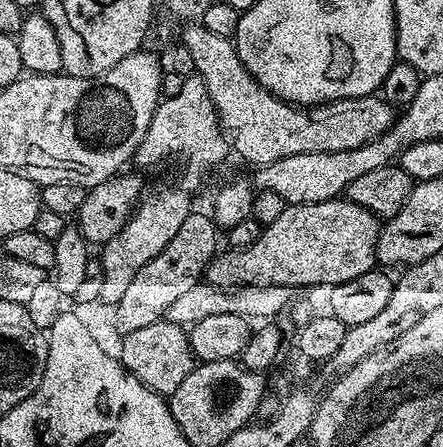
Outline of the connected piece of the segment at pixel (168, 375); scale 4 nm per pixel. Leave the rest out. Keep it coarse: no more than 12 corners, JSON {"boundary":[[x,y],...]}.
{"boundary":[[162,321],[120,340],[122,367],[162,397],[195,366],[189,332]]}

